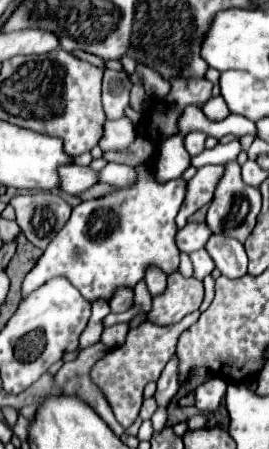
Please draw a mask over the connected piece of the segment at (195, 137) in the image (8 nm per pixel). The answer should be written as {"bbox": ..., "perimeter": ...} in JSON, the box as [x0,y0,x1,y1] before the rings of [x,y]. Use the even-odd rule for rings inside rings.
{"bbox":[183,130,207,156],"perimeter":[[[195,130],[195,132],[189,132],[189,134],[185,136],[183,144],[185,144],[185,150],[187,150],[191,156],[197,156],[197,154],[201,154],[201,152],[205,150],[205,140],[207,140],[207,134]]]}

